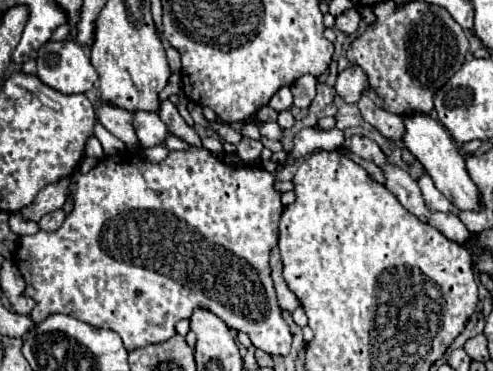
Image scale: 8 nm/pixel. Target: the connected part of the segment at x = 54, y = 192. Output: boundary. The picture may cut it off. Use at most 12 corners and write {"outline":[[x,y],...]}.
{"outline":[[70,180],[40,190],[30,206],[20,210],[28,222],[60,210]]}

